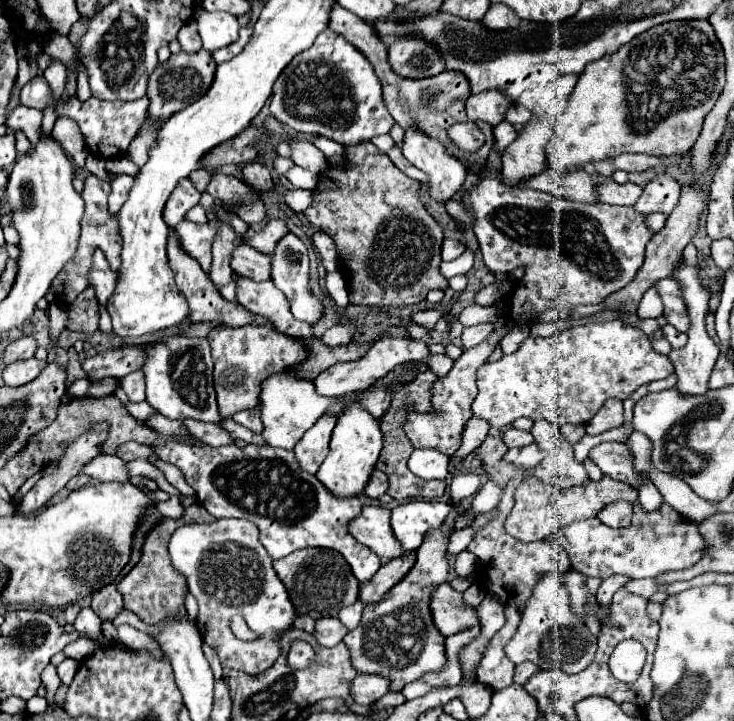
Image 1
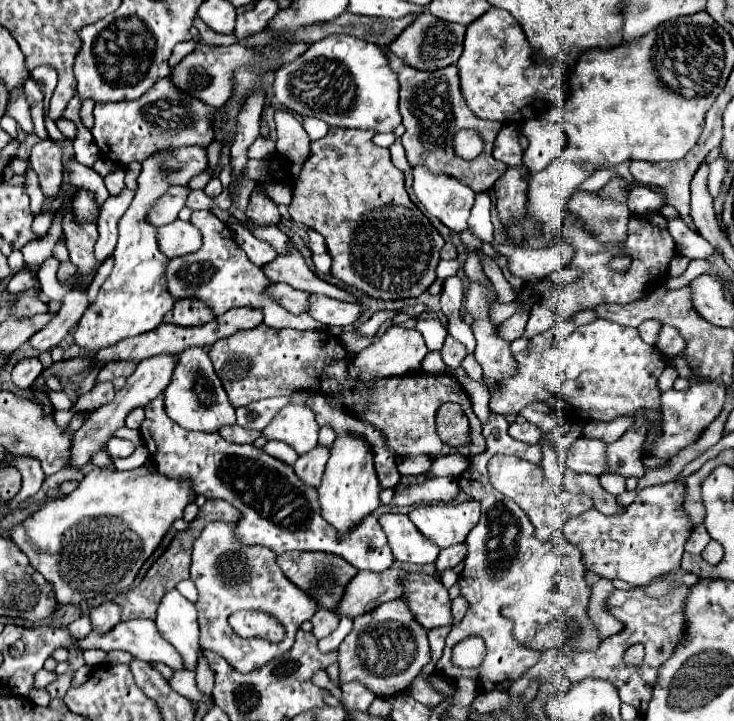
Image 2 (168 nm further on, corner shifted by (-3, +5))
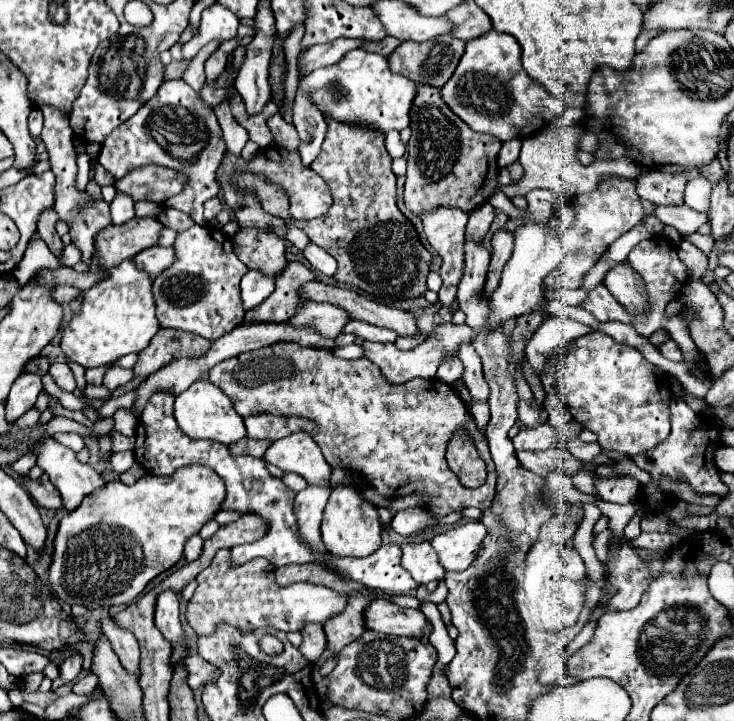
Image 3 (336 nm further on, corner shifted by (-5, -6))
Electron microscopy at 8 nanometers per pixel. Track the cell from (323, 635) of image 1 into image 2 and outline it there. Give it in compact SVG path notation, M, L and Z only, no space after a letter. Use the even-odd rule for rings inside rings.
M318 609L310 621L312 621L312 625L314 625L312 633L314 633L318 639L328 637L328 635L338 627L338 615L336 615L334 611L328 611L328 609Z

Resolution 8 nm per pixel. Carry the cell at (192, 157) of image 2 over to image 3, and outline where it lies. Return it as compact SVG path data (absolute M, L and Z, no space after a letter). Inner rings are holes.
M154 164L140 166L128 172L124 178L114 180L114 188L122 194L128 194L134 202L152 200L160 204L184 188L184 176Z

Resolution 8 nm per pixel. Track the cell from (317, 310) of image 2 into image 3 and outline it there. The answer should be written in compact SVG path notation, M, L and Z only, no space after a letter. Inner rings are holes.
M352 320L350 324L346 324L344 332L354 334L354 336L368 340L368 342L394 342L396 340L396 334L392 330L376 328L372 324L364 324L364 322L358 322L358 320Z

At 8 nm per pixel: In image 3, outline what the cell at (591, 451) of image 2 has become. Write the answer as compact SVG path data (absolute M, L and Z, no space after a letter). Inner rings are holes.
M550 448L550 450L542 450L542 452L516 450L516 458L520 458L520 464L526 470L536 472L538 476L546 476L548 472L558 470L558 468L566 470L568 474L576 474L576 470L582 466L580 460L576 460L564 448Z

